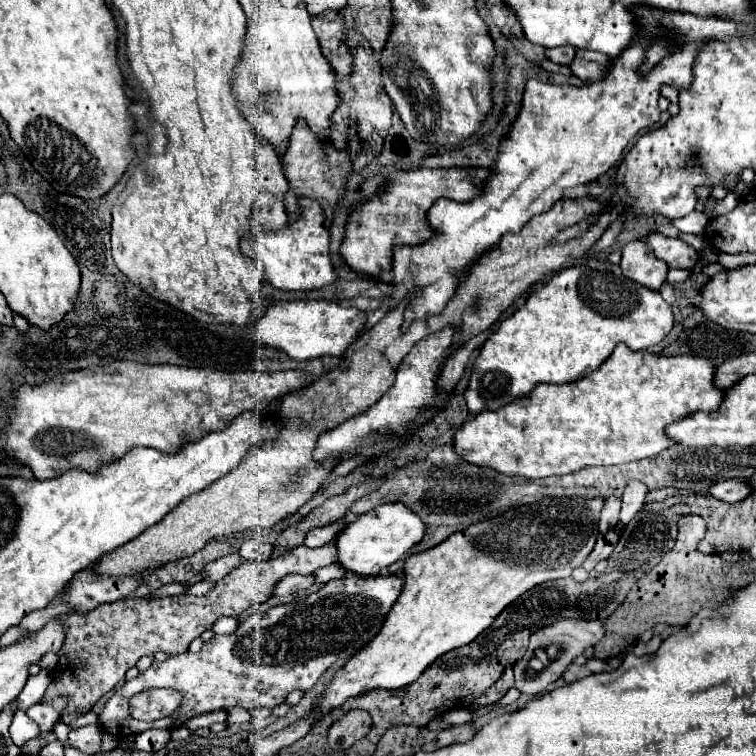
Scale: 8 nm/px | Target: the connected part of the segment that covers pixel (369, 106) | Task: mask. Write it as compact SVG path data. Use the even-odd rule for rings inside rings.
M353 31L353 37L347 35L351 53L353 53L353 73L351 73L351 81L349 83L341 83L337 81L339 87L339 95L343 97L343 107L339 107L339 113L335 113L335 117L331 117L333 123L333 147L339 151L347 151L347 131L349 125L355 123L357 133L361 137L363 143L363 151L359 157L353 159L353 167L355 171L361 171L365 165L371 163L371 159L375 159L381 151L383 151L383 141L387 137L387 131L391 127L391 117L393 117L393 103L389 99L389 95L383 89L383 79L381 79L381 65L375 57L375 51L371 49L371 45L367 43L367 39ZM365 45L365 47L363 47Z

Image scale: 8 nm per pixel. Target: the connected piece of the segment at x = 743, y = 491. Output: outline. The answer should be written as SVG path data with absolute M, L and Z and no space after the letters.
M733 477L717 483L715 487L709 489L709 493L717 499L723 499L727 503L737 503L743 501L747 495L751 495L755 489L751 487L751 481L747 477Z

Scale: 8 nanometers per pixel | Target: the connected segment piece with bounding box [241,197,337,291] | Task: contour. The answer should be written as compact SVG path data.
M299 199L299 205L303 207L301 217L291 221L287 229L283 231L255 231L251 233L251 237L244 237L241 241L241 251L251 259L255 259L255 263L259 265L259 269L265 273L265 277L269 279L269 283L277 289L283 291L311 291L311 289L321 289L325 285L331 285L337 281L337 273L333 269L331 263L331 255L329 255L329 231L325 229L325 213L321 209L321 205L315 199Z

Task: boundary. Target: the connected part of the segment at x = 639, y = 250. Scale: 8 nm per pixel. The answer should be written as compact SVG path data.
M641 239L629 241L623 247L621 269L623 269L623 275L633 279L635 283L641 283L653 289L659 289L661 283L667 279L667 263L657 259L653 249Z

